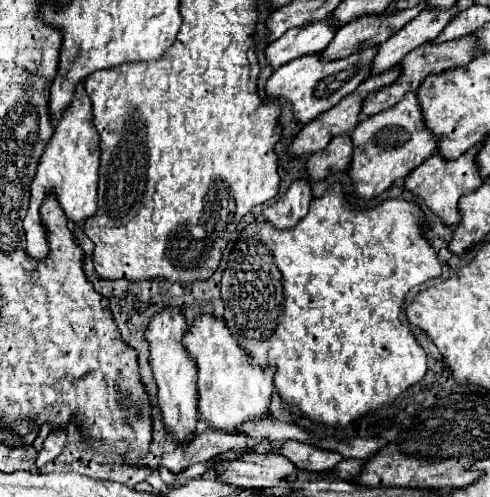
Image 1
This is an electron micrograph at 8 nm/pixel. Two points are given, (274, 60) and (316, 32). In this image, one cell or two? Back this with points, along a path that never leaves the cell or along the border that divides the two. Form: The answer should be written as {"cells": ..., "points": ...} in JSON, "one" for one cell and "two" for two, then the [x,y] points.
{"cells":"one","points":[[282,55]]}

